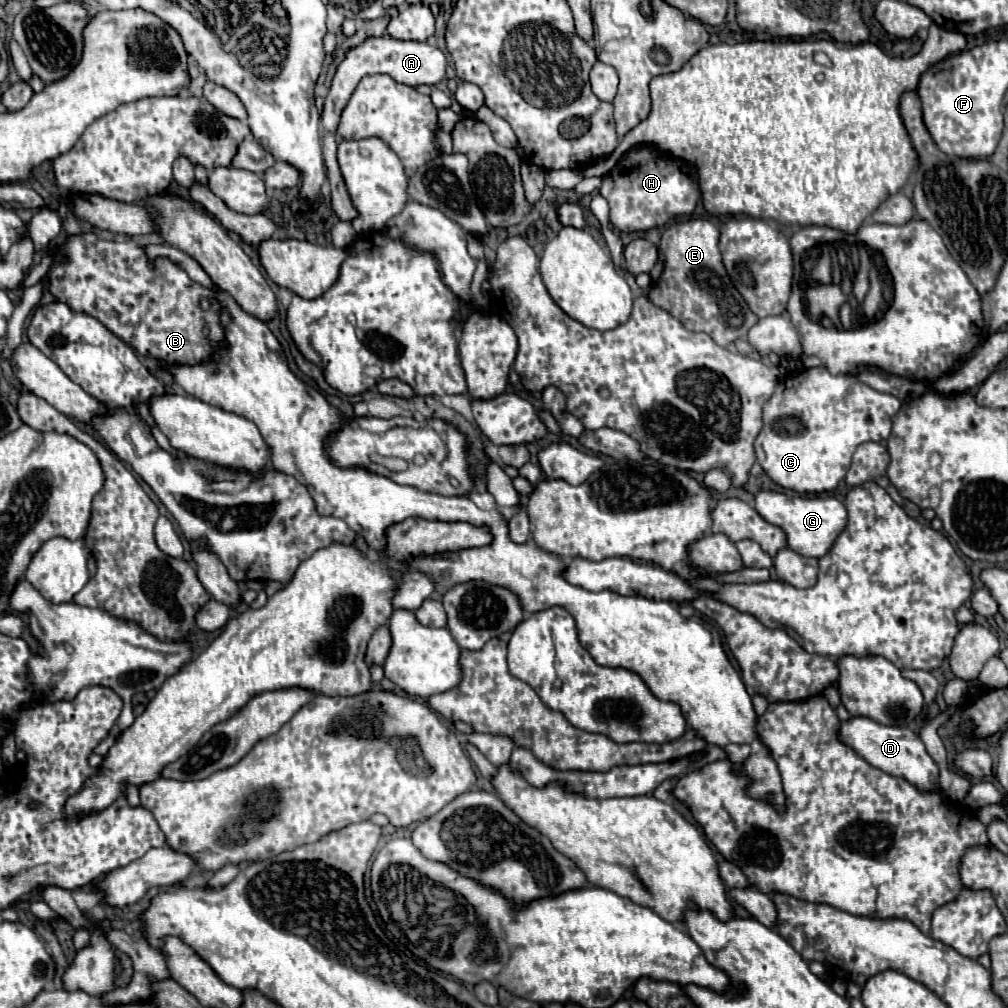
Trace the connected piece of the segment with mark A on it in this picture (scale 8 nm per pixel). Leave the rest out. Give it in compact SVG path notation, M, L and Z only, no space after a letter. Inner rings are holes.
M380 36L380 38L368 38L366 42L362 42L360 46L352 48L344 62L338 66L336 76L332 80L332 88L324 100L324 110L322 110L322 152L324 152L324 164L328 168L328 180L332 186L332 208L336 212L336 216L340 220L354 220L354 216L358 216L358 212L354 212L352 200L348 196L348 190L344 186L340 168L338 168L338 160L336 160L336 128L340 122L340 114L344 110L344 106L348 104L354 88L358 86L358 82L368 76L368 74L388 74L392 76L396 82L406 84L406 86L420 86L420 84L428 84L434 86L438 84L444 76L446 76L446 56L442 54L440 48L426 44L426 42L404 42L404 40L396 40L390 36Z

